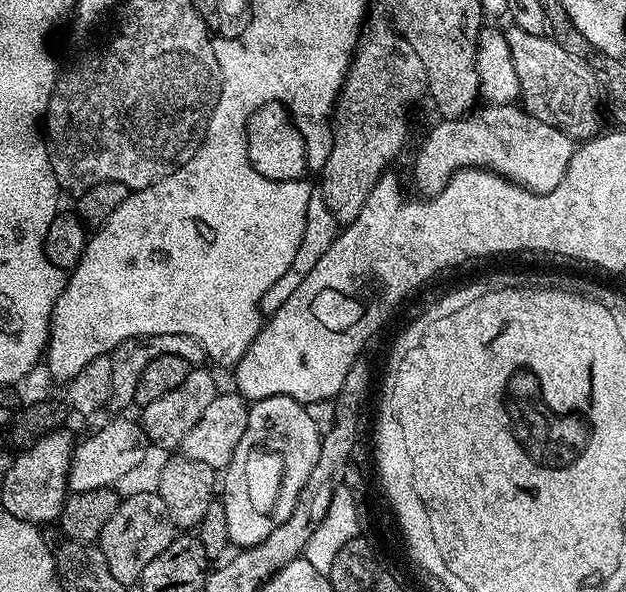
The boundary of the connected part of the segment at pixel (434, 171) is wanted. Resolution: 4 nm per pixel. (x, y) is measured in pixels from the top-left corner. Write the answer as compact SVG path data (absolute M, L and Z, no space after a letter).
M486 104L483 107L483 110L475 109L465 118L438 120L438 123L431 128L430 135L423 140L422 147L414 158L414 182L423 190L421 193L426 196L436 195L449 184L453 174L471 168L500 174L510 182L521 186L522 189L531 190L534 194L547 194L555 190L568 172L568 164L576 149L575 139L568 137L556 126L544 124L544 120L536 120L531 114L527 114L521 105Z

